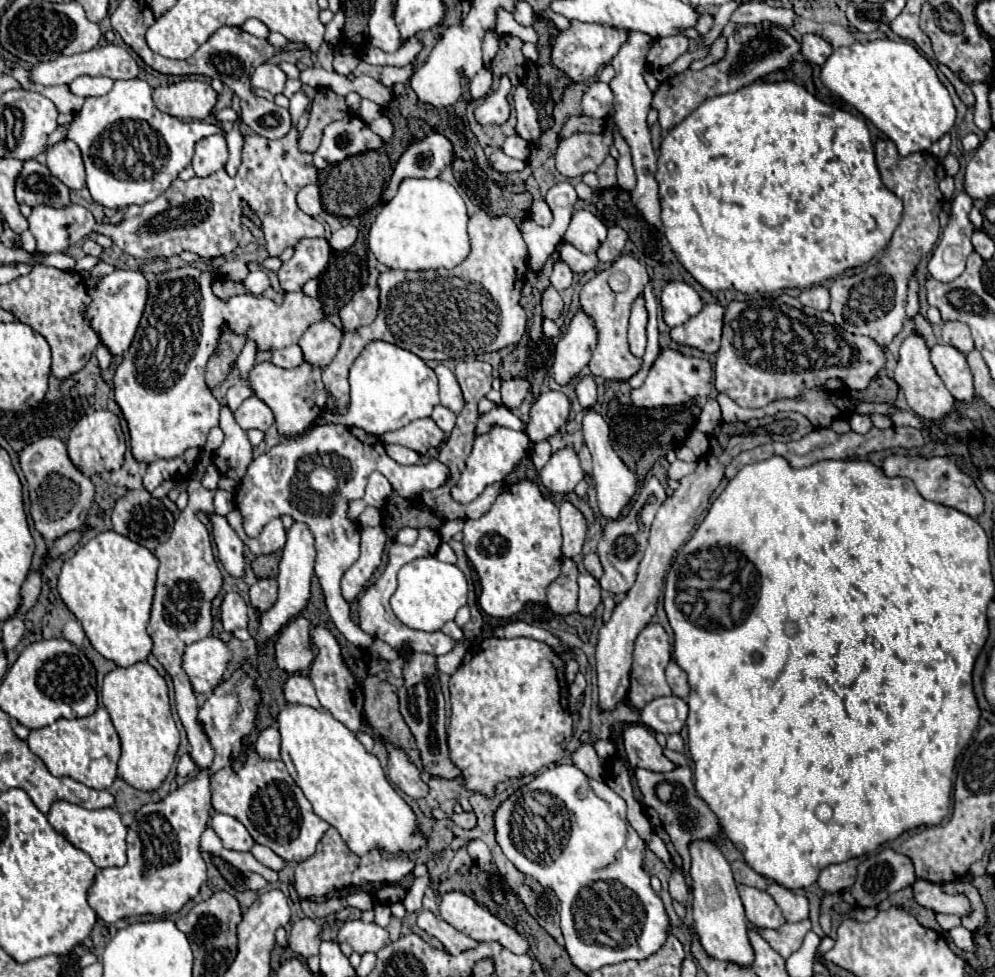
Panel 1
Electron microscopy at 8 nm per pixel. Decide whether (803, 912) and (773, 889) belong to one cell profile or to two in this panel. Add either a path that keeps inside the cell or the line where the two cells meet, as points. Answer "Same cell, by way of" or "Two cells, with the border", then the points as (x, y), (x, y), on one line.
Same cell, by way of (791, 901)

